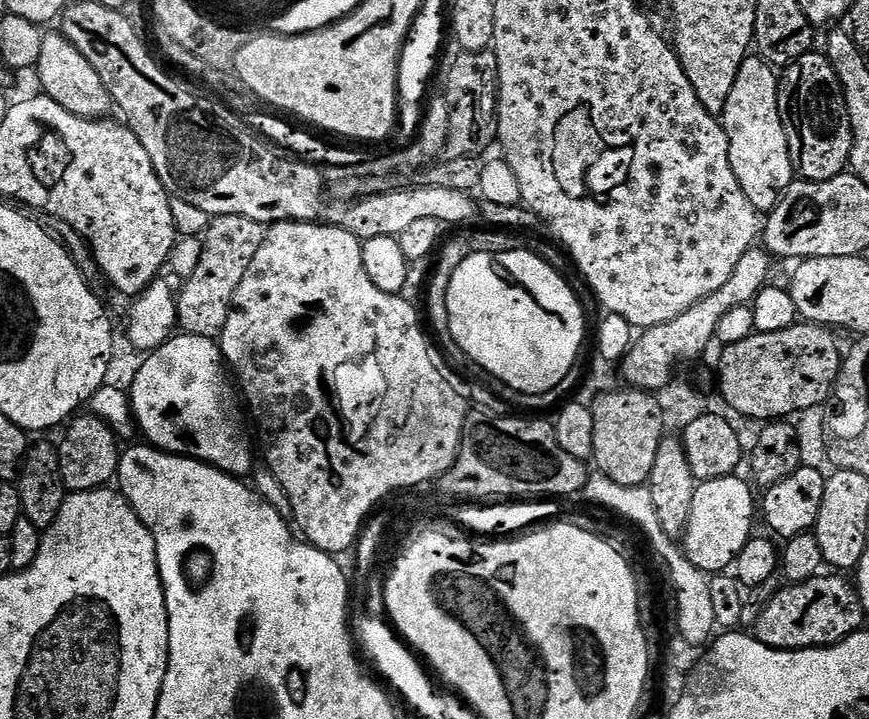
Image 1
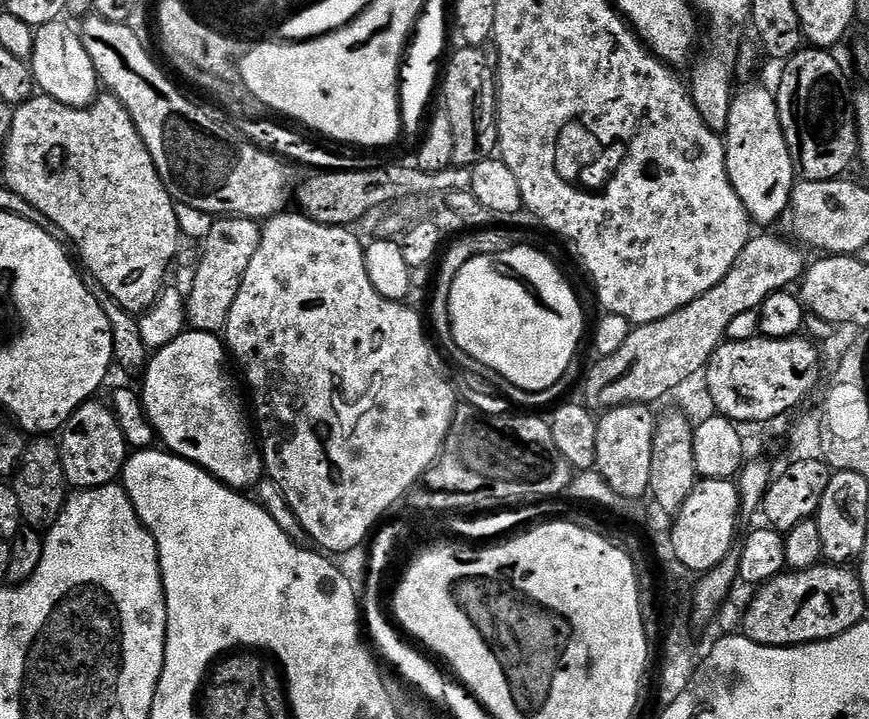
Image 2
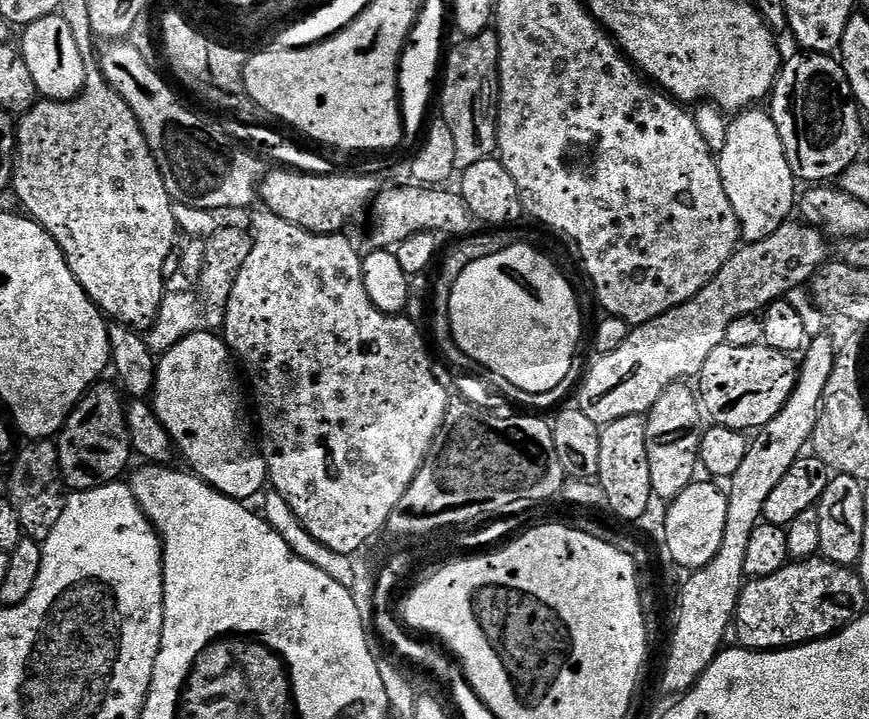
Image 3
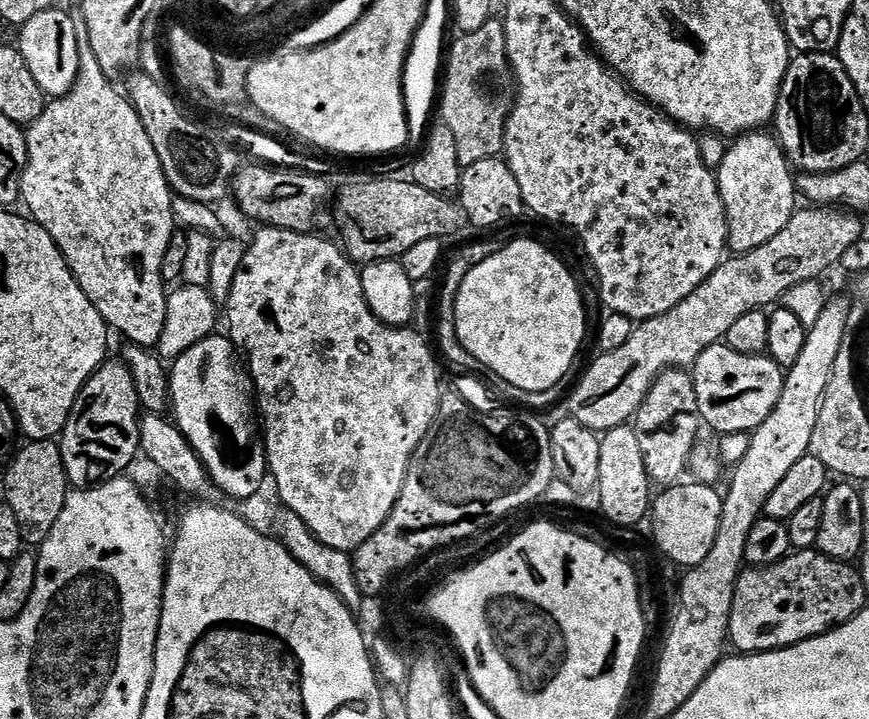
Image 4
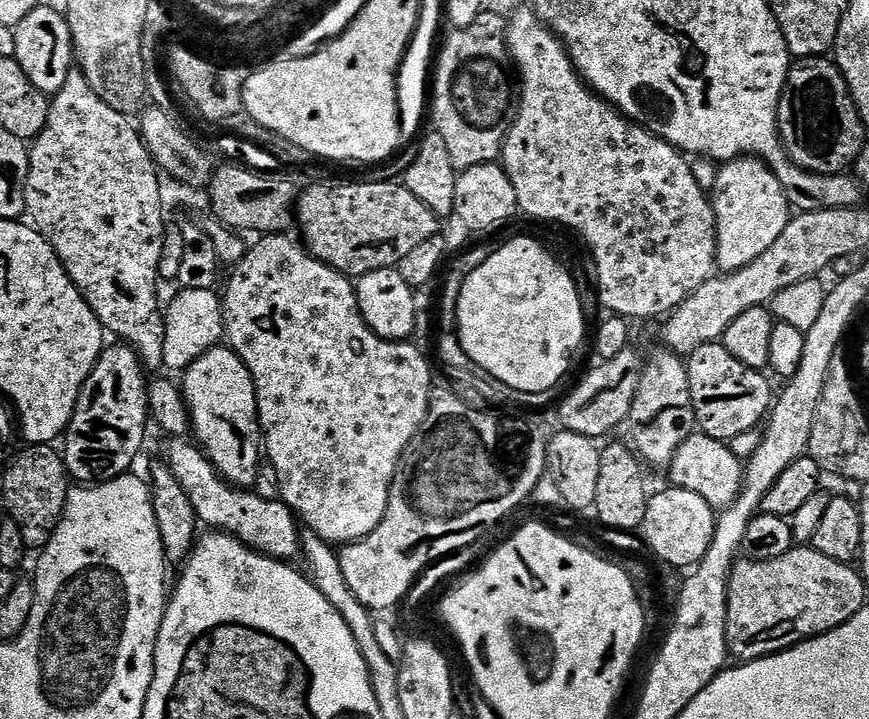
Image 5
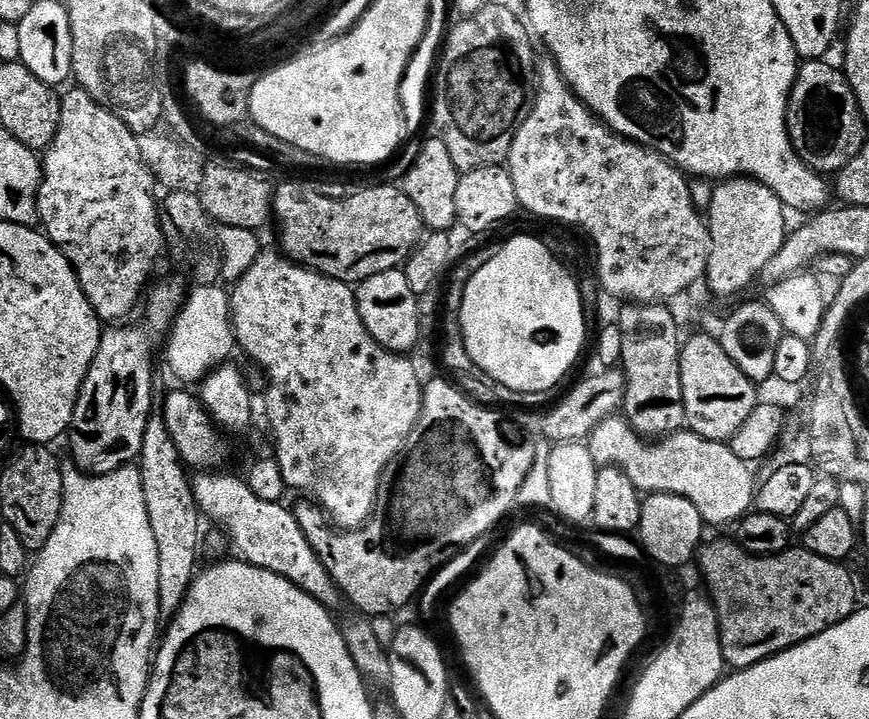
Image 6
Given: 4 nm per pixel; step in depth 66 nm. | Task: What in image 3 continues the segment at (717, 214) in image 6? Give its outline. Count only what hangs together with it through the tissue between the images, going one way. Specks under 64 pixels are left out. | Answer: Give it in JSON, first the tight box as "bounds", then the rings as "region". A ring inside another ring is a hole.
{"bounds":[718,110,798,243],"region":[[[745,110],[728,125],[728,141],[718,153],[718,163],[726,194],[738,214],[741,237],[747,243],[762,242],[774,230],[789,223],[788,216],[798,204],[798,177],[782,144],[774,118],[760,110]]]}

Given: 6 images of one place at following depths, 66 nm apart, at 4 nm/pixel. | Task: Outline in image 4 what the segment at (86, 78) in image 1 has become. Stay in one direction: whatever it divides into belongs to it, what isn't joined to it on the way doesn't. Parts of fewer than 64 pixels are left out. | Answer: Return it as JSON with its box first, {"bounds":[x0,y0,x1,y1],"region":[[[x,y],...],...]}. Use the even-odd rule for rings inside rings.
{"bounds":[18,6,80,97],"region":[[[53,6],[42,14],[34,14],[30,22],[19,29],[18,47],[22,58],[26,58],[26,66],[30,66],[30,74],[34,74],[34,82],[42,86],[45,97],[64,96],[71,90],[76,81],[80,59],[78,58],[78,38],[74,38],[74,22],[69,13],[59,12]]]}

